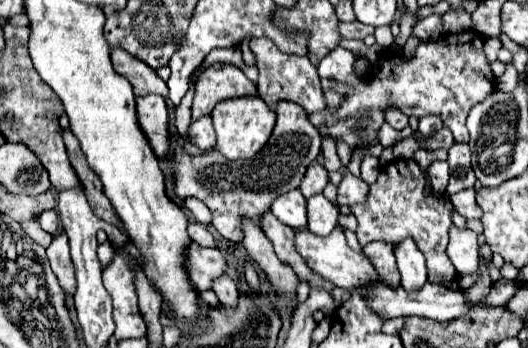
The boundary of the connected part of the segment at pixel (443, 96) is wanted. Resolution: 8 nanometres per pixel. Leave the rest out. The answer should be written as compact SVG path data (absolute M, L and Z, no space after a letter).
M473 30L443 34L439 40L421 42L409 62L397 60L397 56L391 56L391 50L387 50L371 68L367 82L365 78L357 78L353 74L353 52L345 48L331 50L321 60L317 70L319 76L337 78L349 84L351 90L335 114L325 110L309 114L309 118L321 134L329 134L333 136L333 140L343 138L351 148L377 142L377 130L383 124L383 110L391 102L397 104L407 116L441 116L443 124L453 132L457 142L469 142L469 132L465 126L469 110L497 90L497 76L493 74L491 64L485 56L483 36Z

